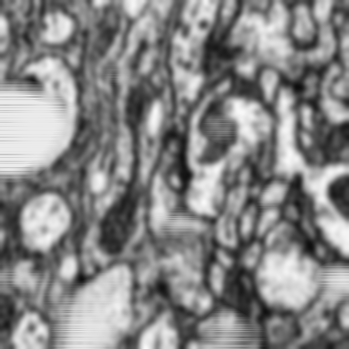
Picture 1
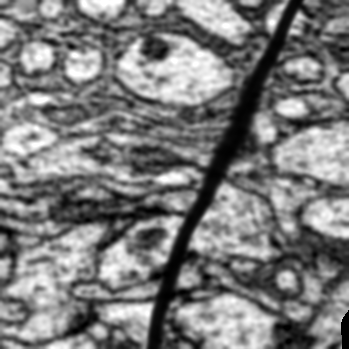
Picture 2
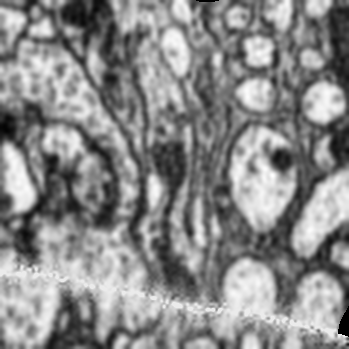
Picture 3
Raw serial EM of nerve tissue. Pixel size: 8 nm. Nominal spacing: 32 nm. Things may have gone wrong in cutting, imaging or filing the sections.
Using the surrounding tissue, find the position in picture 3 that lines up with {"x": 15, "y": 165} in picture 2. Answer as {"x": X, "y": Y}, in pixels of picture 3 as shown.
{"x": 150, "y": 38}

